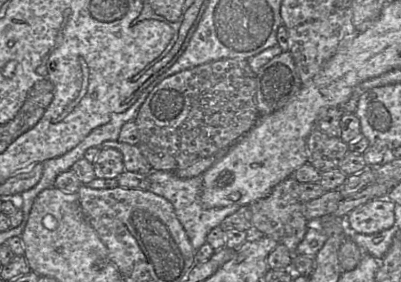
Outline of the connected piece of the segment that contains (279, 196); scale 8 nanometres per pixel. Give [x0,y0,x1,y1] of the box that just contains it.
[249,177,308,255]

